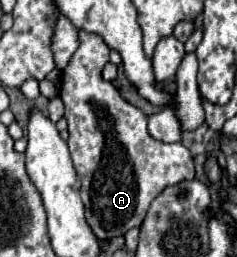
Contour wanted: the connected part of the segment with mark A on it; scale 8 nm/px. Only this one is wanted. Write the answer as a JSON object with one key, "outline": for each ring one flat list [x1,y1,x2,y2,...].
{"outline":[[80,31,80,47,64,69,60,87,60,99,64,101,64,117,68,119,70,133,68,149,82,183,80,197,86,207,86,223,100,241,110,241,114,237,126,235,132,227,140,227,148,213,148,205,162,193,162,189,184,179,194,179,194,161,190,151,182,143,166,145,152,139,146,129,148,117,138,107,124,101,112,83,102,79,102,69,108,63,108,53,110,51,102,37]]}

